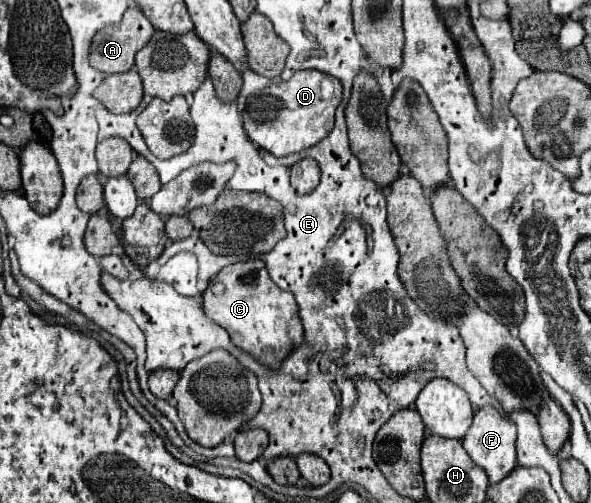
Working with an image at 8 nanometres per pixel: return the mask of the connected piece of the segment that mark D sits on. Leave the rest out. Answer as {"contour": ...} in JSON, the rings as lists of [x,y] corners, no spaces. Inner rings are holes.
{"contour":[[[318,70],[296,72],[288,82],[270,84],[248,96],[246,108],[242,110],[244,132],[252,144],[278,158],[300,152],[328,136],[340,98],[342,84],[334,76]]]}

